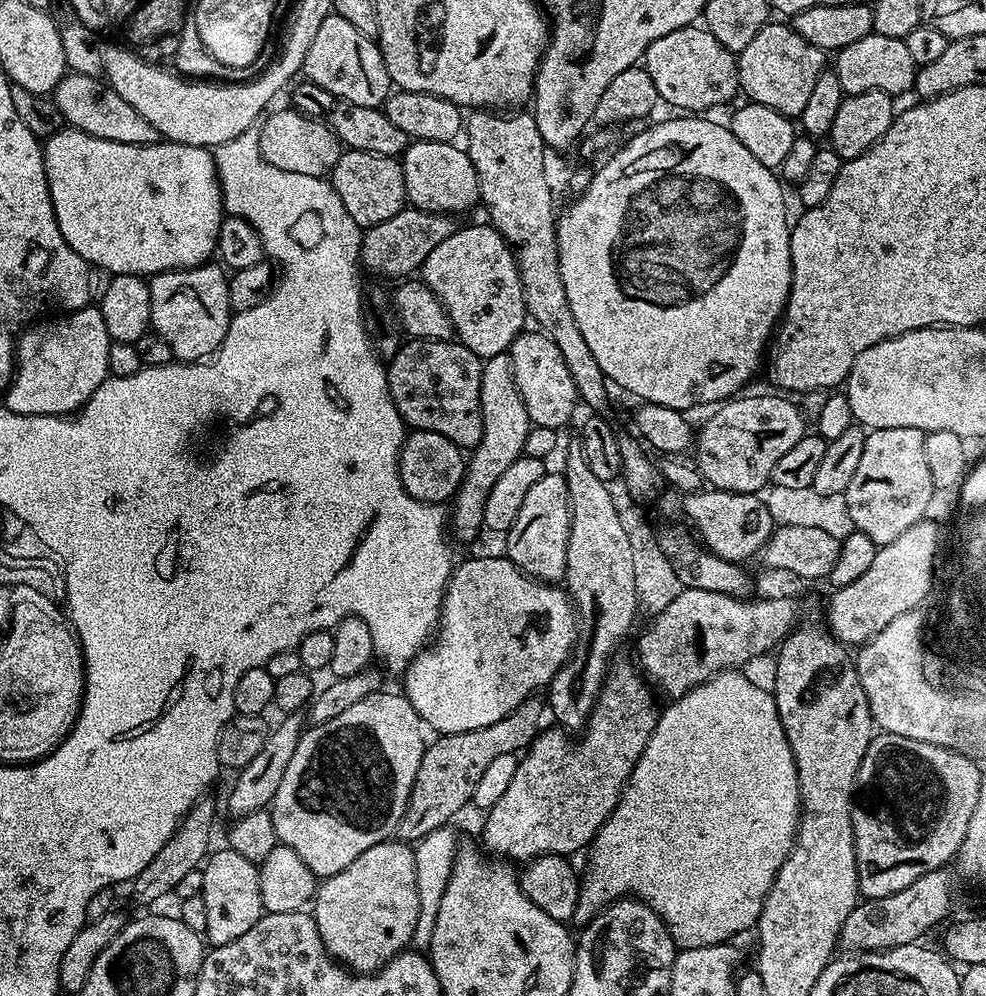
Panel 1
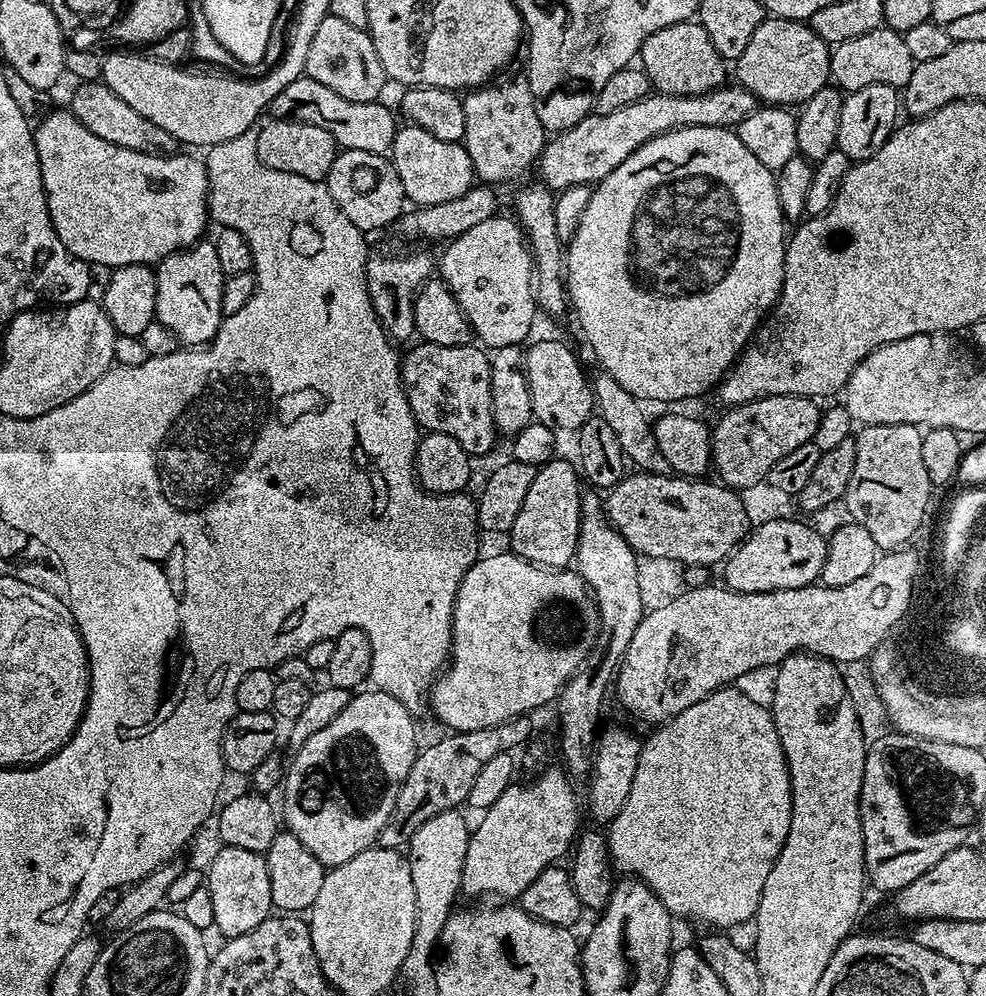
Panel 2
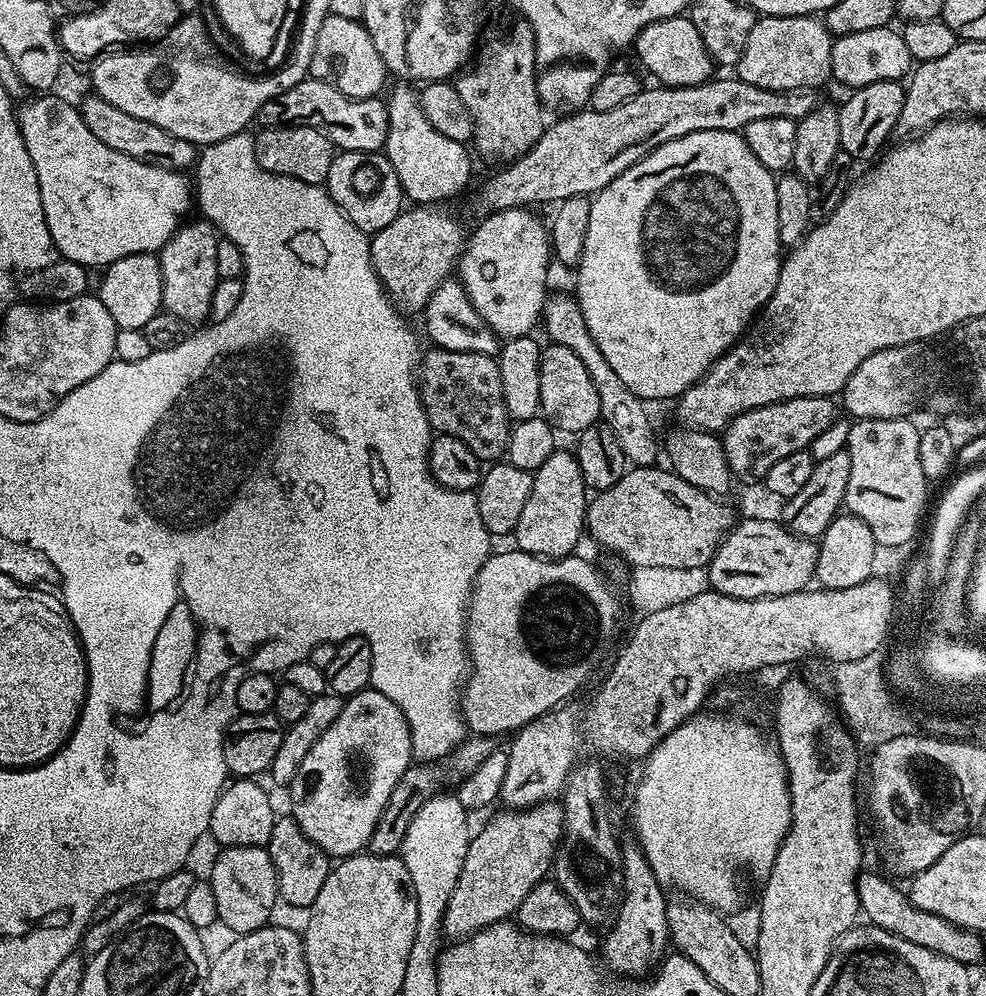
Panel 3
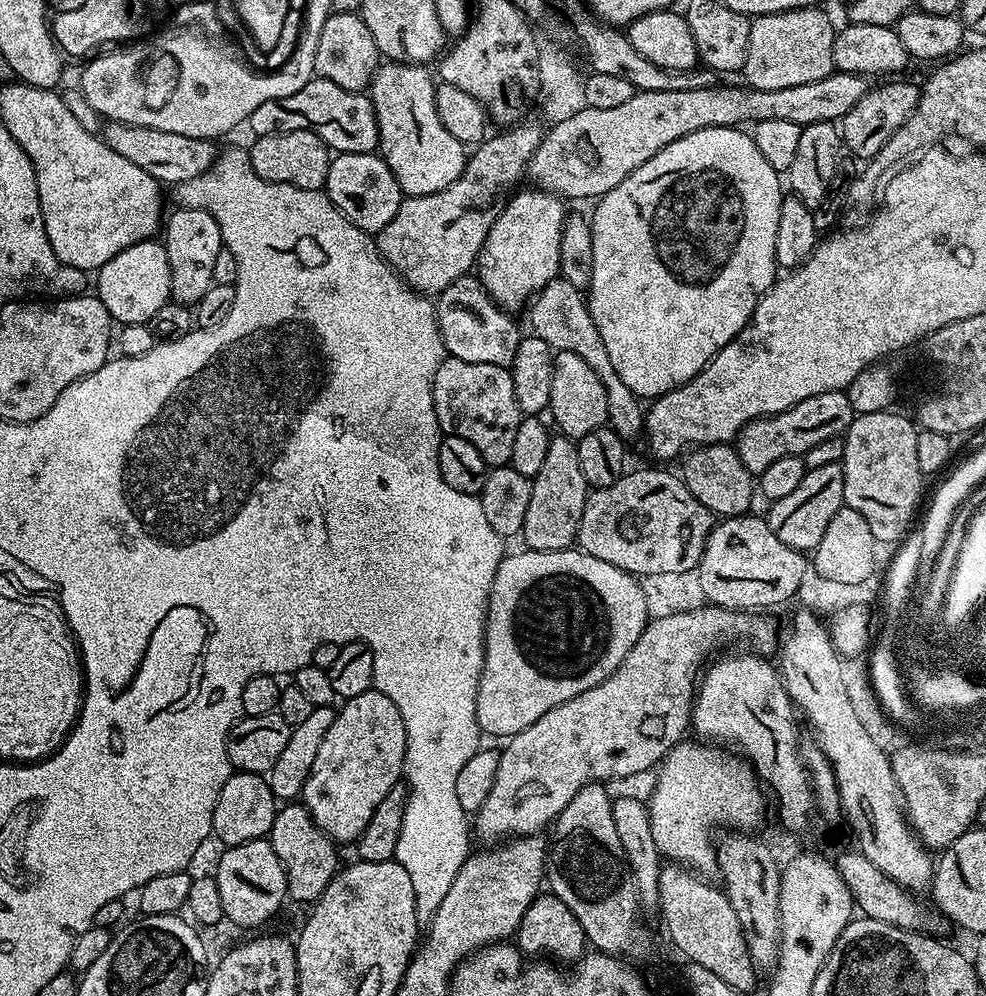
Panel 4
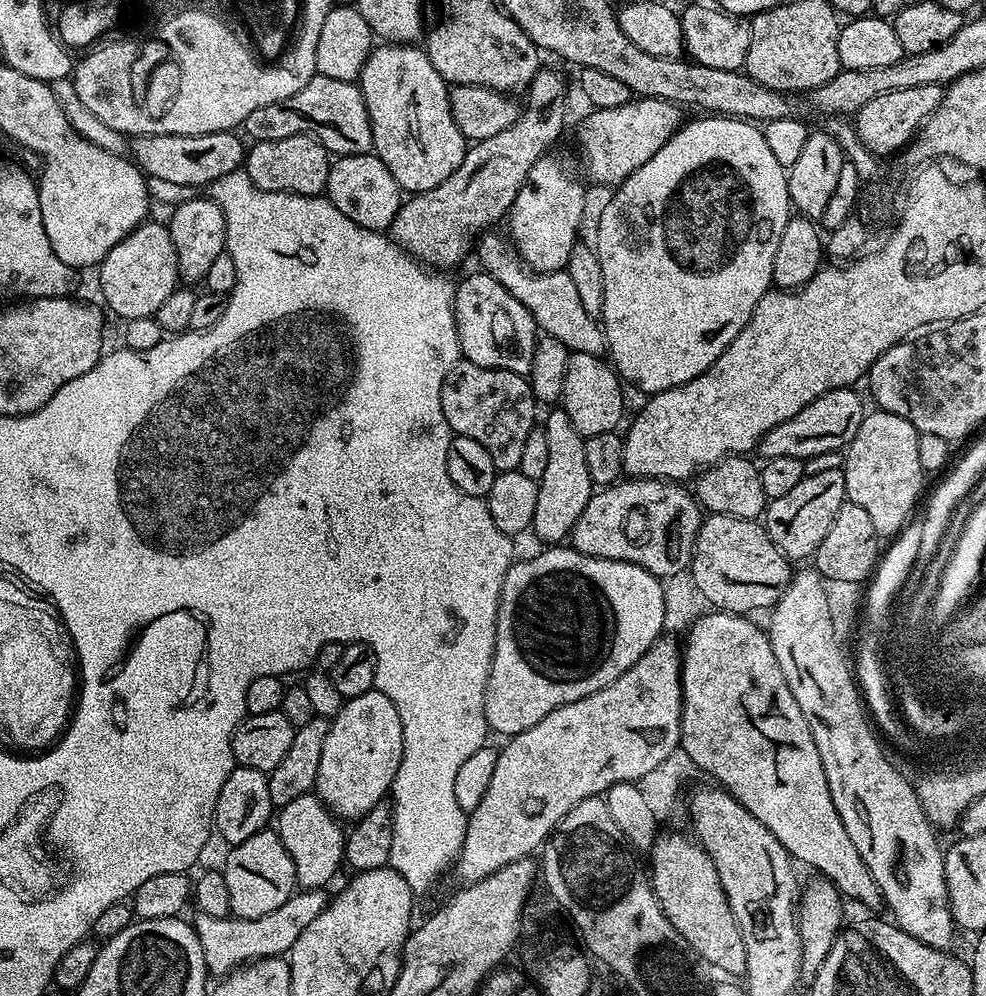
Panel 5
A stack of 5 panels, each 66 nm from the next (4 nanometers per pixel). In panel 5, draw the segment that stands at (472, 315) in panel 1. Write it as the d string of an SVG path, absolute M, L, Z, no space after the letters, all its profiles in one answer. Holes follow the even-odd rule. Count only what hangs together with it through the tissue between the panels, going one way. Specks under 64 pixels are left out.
M546 154L530 166L528 181L518 190L506 217L507 235L521 259L533 272L559 272L568 264L571 250L578 243L576 231L584 220L584 188L560 160Z

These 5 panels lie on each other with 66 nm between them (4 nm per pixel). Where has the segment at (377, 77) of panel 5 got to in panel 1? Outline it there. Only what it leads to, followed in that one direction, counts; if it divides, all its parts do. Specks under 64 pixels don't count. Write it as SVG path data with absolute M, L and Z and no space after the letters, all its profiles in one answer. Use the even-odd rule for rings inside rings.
M412 140L404 155L399 157L408 195L407 203L422 211L459 214L467 208L477 207L480 183L467 151L456 148L455 143Z

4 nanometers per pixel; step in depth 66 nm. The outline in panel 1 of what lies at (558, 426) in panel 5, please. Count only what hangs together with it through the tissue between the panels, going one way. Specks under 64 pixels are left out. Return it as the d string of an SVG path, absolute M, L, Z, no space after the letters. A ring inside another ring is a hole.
M545 471L534 486L530 486L522 501L522 510L514 518L514 526L506 534L507 559L525 576L541 582L560 582L566 570L566 550L570 538L570 502L566 478L559 471Z

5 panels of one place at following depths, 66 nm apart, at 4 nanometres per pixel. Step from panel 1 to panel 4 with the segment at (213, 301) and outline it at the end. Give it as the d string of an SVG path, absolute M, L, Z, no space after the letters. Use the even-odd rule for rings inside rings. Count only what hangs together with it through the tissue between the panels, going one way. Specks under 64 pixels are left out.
M186 208L175 209L172 217L167 217L166 227L162 232L162 243L166 250L166 258L170 262L170 286L172 300L177 304L194 306L210 290L212 271L218 254L224 248L224 239L218 230L218 222L206 210Z

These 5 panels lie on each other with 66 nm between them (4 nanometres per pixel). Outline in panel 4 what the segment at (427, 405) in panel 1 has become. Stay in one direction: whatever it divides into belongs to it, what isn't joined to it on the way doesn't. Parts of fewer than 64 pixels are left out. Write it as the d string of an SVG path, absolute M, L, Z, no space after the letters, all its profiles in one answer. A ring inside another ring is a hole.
M445 358L432 379L432 405L444 436L466 438L482 454L489 469L510 465L522 413L508 368Z

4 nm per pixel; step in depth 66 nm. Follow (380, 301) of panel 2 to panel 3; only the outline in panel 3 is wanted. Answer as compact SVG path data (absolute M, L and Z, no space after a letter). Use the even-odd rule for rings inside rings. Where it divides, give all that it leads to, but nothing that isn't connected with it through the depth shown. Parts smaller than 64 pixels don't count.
M408 206L382 230L371 233L372 265L389 300L405 317L423 313L430 294L453 275L466 243L466 228L444 206Z

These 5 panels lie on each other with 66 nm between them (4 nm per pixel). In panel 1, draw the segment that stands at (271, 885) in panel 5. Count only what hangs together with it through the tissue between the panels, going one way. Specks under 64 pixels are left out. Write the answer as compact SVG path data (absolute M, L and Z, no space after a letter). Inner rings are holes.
M221 847L221 852L213 851L207 857L203 865L204 881L198 888L199 895L206 902L206 930L203 935L209 945L229 944L234 938L242 938L250 926L260 921L265 915L262 906L262 890L258 886L260 870L257 865L252 864L242 854L238 854L233 848Z

